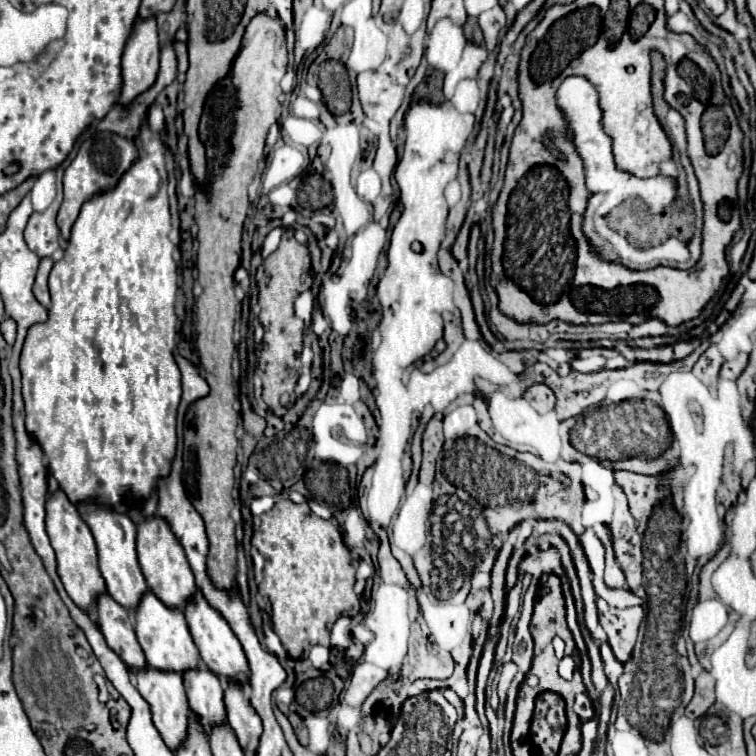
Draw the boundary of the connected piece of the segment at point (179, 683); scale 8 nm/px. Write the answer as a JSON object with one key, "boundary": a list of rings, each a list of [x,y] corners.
{"boundary":[[[145,666],[141,670],[135,670],[135,686],[137,686],[139,694],[151,706],[155,728],[159,730],[159,734],[163,736],[167,746],[171,750],[175,750],[183,742],[183,738],[187,734],[187,710],[189,710],[181,674],[173,672],[173,670],[157,670],[153,666]]]}

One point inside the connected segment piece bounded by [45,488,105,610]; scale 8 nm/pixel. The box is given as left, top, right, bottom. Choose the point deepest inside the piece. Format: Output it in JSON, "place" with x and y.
{"place":[76,556]}

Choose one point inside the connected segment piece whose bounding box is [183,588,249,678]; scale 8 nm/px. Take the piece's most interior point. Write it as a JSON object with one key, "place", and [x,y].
{"place":[219,648]}

